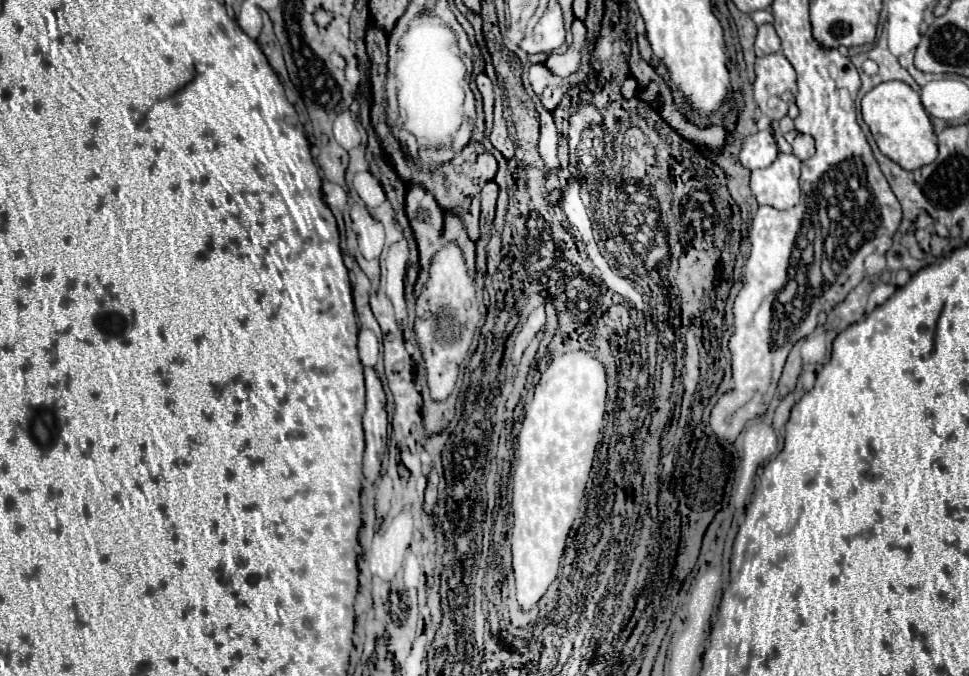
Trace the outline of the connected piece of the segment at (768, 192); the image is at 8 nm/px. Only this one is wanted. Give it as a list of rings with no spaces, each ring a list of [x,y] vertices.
[[[779,154],[777,160],[763,170],[751,172],[751,190],[761,206],[771,206],[777,210],[789,210],[799,202],[799,166],[801,160],[793,154]]]

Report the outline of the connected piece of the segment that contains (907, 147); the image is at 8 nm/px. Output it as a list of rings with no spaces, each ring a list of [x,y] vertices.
[[[883,82],[865,94],[861,102],[863,120],[869,126],[879,150],[899,164],[903,170],[919,170],[937,158],[937,142],[933,140],[933,124],[925,112],[919,94],[903,82]]]

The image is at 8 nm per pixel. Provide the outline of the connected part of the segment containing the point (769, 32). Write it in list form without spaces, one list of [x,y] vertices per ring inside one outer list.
[[[761,24],[757,40],[755,40],[755,54],[767,56],[767,54],[779,52],[779,50],[781,50],[781,42],[779,42],[779,36],[777,36],[773,24]]]

